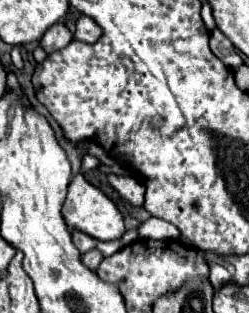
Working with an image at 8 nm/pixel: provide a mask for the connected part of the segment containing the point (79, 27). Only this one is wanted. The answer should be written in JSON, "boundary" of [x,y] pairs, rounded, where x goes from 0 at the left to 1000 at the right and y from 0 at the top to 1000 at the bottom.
{"boundary":[[[321,51],[321,64],[305,70],[305,102],[297,102],[297,121],[305,128],[329,128],[345,141],[378,141],[394,134],[410,115],[410,89],[353,51]]]}

